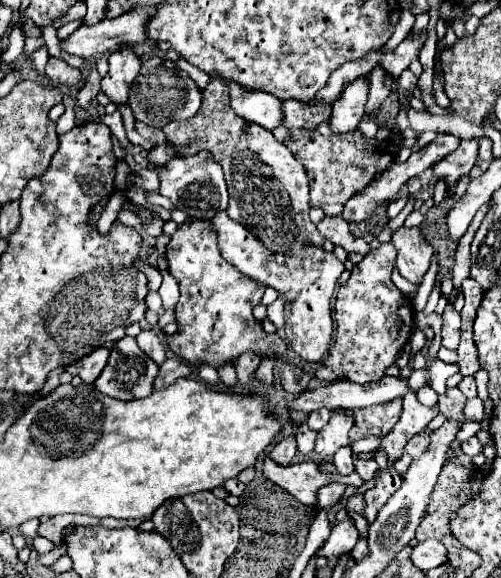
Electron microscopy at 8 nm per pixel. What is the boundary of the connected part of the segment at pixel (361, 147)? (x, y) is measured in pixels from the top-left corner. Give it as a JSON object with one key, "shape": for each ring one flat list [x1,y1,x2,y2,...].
{"shape":[[404,70,397,82,398,85,398,101,400,104,399,116,397,116,397,132,403,138,401,142,377,142,377,140,367,140,363,138,361,130,353,130,347,134,335,134,329,128,329,120,325,124,319,124,315,130,305,130,305,128,293,128,289,130,289,138,287,138,287,148,293,152,293,156,305,166,307,176,309,176,309,204,321,208,327,216,339,216,343,212,345,202,361,192,369,180,373,180,377,170,385,170,391,166,393,156,397,156,397,152,403,146,413,146,415,144,415,134,409,128,409,120,407,120,407,108,409,102,405,93,413,92,417,84,417,76,411,70]]}

